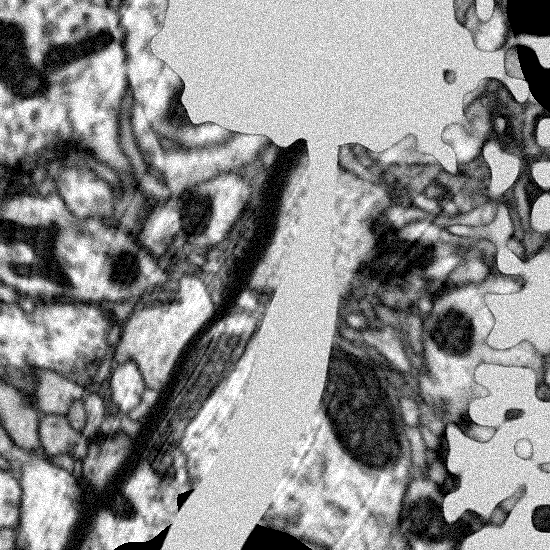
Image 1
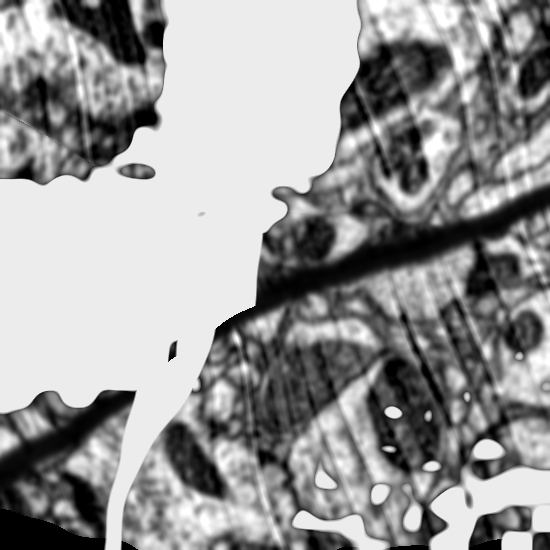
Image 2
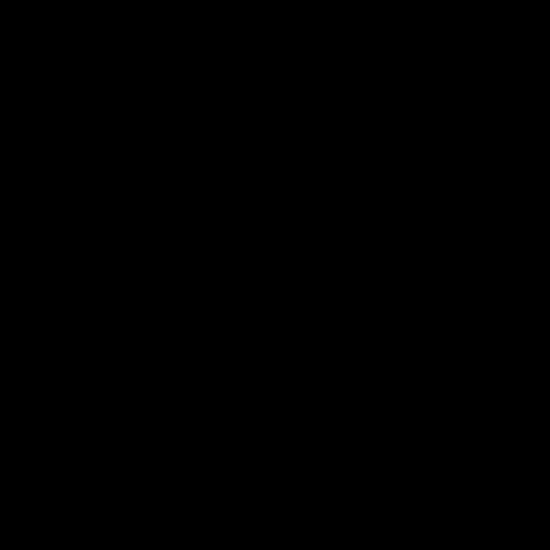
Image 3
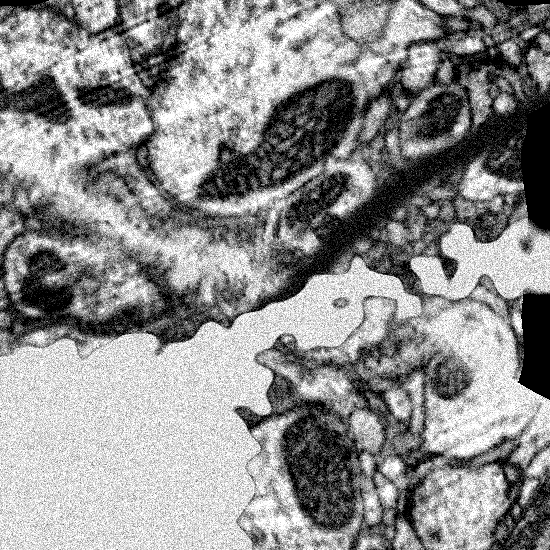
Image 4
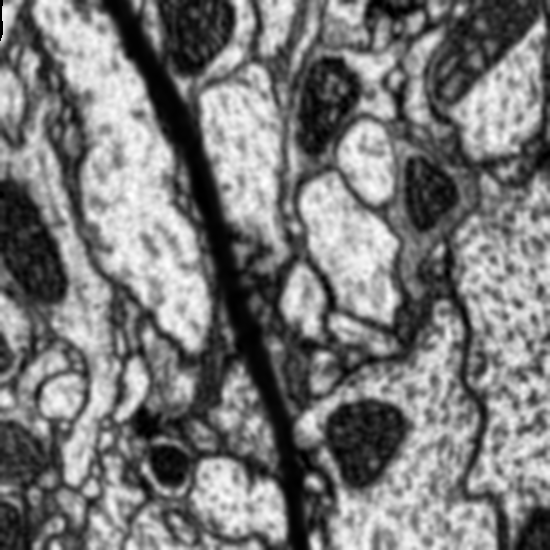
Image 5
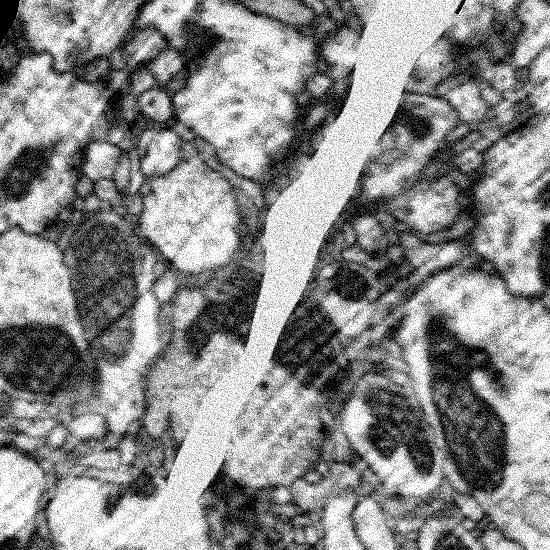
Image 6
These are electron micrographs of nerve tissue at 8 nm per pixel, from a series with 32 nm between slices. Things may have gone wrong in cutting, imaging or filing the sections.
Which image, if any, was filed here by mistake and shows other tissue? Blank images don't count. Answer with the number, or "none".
5

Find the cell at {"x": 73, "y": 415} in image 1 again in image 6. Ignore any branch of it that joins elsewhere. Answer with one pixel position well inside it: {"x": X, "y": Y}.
{"x": 141, "y": 80}

